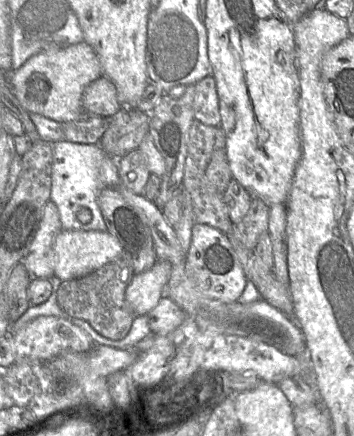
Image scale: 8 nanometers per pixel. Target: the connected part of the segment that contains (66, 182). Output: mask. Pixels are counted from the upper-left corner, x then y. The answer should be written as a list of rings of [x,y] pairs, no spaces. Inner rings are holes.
[[[62,140],[52,144],[52,153],[50,200],[58,208],[62,230],[106,232],[107,226],[99,206],[98,198],[103,188],[113,188],[120,184],[117,161],[107,155],[99,144],[81,144]],[[82,208],[87,208],[91,212],[91,221],[87,224],[81,223],[77,218],[77,213]]]

